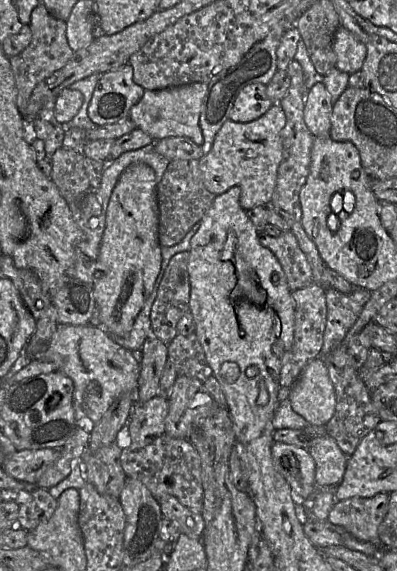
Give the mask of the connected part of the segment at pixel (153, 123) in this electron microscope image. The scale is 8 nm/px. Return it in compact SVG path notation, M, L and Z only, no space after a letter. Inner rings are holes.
M194 82L161 90L145 90L142 98L131 108L129 118L137 128L150 135L154 141L173 136L185 136L201 145L203 134L199 119L207 89L207 83Z

